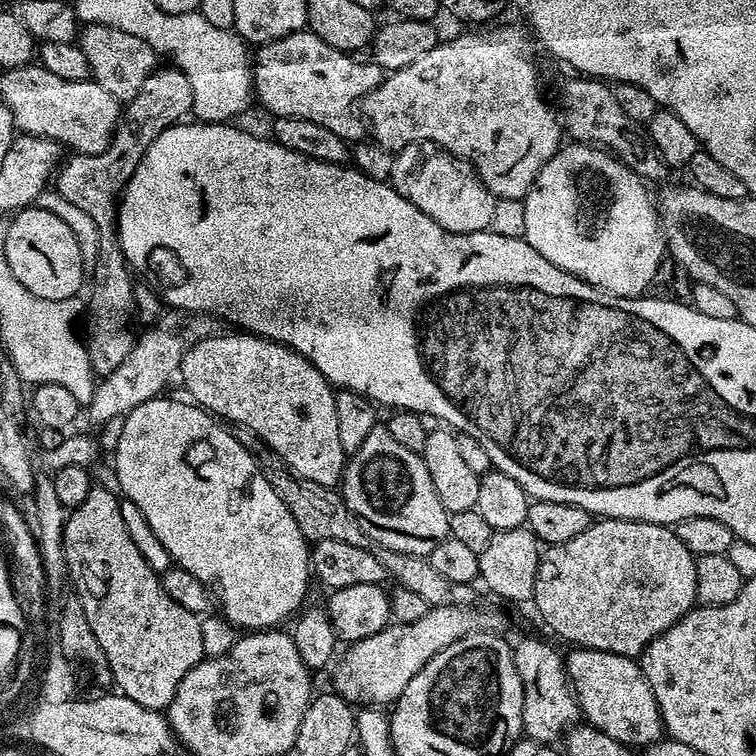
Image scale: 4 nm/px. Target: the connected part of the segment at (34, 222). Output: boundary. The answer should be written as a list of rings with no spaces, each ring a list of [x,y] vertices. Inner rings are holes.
[[[39,206],[20,209],[7,221],[6,227],[8,233],[2,241],[2,251],[14,278],[18,278],[30,294],[51,300],[79,297],[80,287],[83,289],[86,284],[86,267],[74,230],[59,216]]]

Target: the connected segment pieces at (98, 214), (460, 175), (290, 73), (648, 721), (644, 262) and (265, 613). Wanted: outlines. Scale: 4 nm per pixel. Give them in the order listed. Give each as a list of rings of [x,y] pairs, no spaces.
[[[174,66],[167,67],[157,67],[142,84],[142,90],[125,105],[107,150],[100,155],[73,153],[57,167],[54,174],[54,190],[89,214],[98,232],[97,258],[90,268],[88,284],[89,337],[86,338],[86,347],[92,371],[100,378],[106,377],[124,362],[134,341],[128,326],[132,312],[136,310],[136,286],[132,284],[134,278],[122,254],[119,228],[116,225],[119,198],[158,134],[185,119],[193,106],[193,90],[189,79]]]
[[[423,140],[401,148],[394,155],[394,170],[390,181],[406,202],[418,206],[426,218],[434,218],[438,226],[458,234],[487,232],[492,227],[497,199],[467,160],[452,156],[434,142]]]
[[[291,32],[286,38],[275,40],[269,44],[259,45],[254,52],[254,92],[266,107],[272,111],[273,117],[291,116],[298,119],[308,119],[318,126],[332,130],[339,138],[347,142],[360,142],[366,136],[366,124],[358,111],[358,105],[369,92],[374,91],[384,80],[384,69],[375,62],[359,64],[355,55],[339,52],[332,48],[322,38],[311,32]]]
[[[579,646],[573,647],[571,651],[572,653],[567,653],[566,656],[568,682],[572,686],[572,691],[576,693],[576,700],[580,703],[583,719],[587,723],[602,734],[610,734],[610,738],[614,738],[618,743],[629,746],[654,744],[665,735],[664,719],[660,716],[658,702],[650,690],[650,682],[646,682],[639,663],[633,657]]]
[[[568,142],[563,145],[557,152],[552,155],[542,166],[542,170],[536,175],[536,180],[532,183],[530,191],[524,195],[524,209],[526,210],[526,230],[523,234],[523,240],[542,258],[546,258],[554,266],[558,266],[563,272],[569,272],[579,280],[585,280],[601,292],[609,292],[611,296],[634,296],[639,297],[648,287],[654,284],[656,271],[666,259],[666,245],[664,243],[664,234],[660,231],[660,214],[657,205],[654,203],[654,196],[648,193],[649,185],[636,172],[636,169],[629,168],[627,164],[617,160],[611,152],[605,152],[603,148],[595,147],[591,144],[582,144],[579,142]]]
[[[155,398],[142,402],[141,405],[130,409],[125,415],[122,436],[114,451],[114,457],[116,457],[114,471],[120,483],[119,491],[122,493],[123,499],[134,502],[134,506],[138,506],[138,510],[142,510],[142,514],[146,514],[146,522],[150,522],[154,534],[158,534],[158,539],[161,540],[162,546],[166,546],[173,561],[179,567],[190,570],[190,574],[194,574],[194,578],[198,578],[203,584],[208,585],[218,601],[219,611],[229,624],[240,630],[272,630],[283,625],[280,623],[288,615],[291,617],[293,614],[299,613],[305,603],[303,600],[304,595],[308,592],[308,576],[310,580],[309,541],[304,539],[302,530],[298,530],[298,522],[294,522],[294,514],[290,514],[290,510],[286,510],[286,502],[282,502],[282,498],[278,498],[274,486],[270,486],[270,482],[266,482],[259,464],[256,463],[256,457],[234,439],[231,431],[217,417],[195,403],[183,404],[180,400],[164,399]]]

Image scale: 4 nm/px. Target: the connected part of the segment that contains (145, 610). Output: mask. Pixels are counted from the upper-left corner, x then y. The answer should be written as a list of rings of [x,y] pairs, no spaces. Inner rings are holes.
[[[93,486],[85,500],[67,513],[64,522],[64,561],[68,564],[67,579],[72,580],[74,595],[81,600],[86,612],[86,619],[102,648],[102,654],[112,671],[112,678],[123,695],[129,696],[138,706],[167,709],[168,703],[178,690],[178,682],[190,674],[194,665],[205,659],[202,650],[201,617],[197,613],[186,610],[186,606],[178,606],[170,594],[166,594],[164,581],[150,566],[146,566],[146,558],[126,530],[126,522],[122,522],[120,509],[121,497],[113,489]]]

